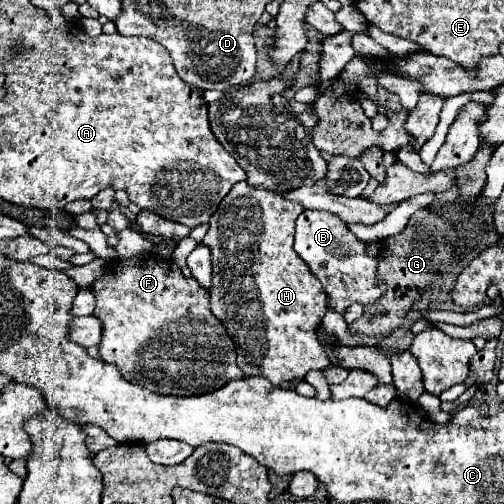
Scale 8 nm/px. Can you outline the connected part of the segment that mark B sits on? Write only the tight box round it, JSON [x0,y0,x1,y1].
[294,209,386,313]

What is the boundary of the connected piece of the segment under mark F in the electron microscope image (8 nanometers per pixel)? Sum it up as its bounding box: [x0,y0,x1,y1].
[92,253,244,397]

